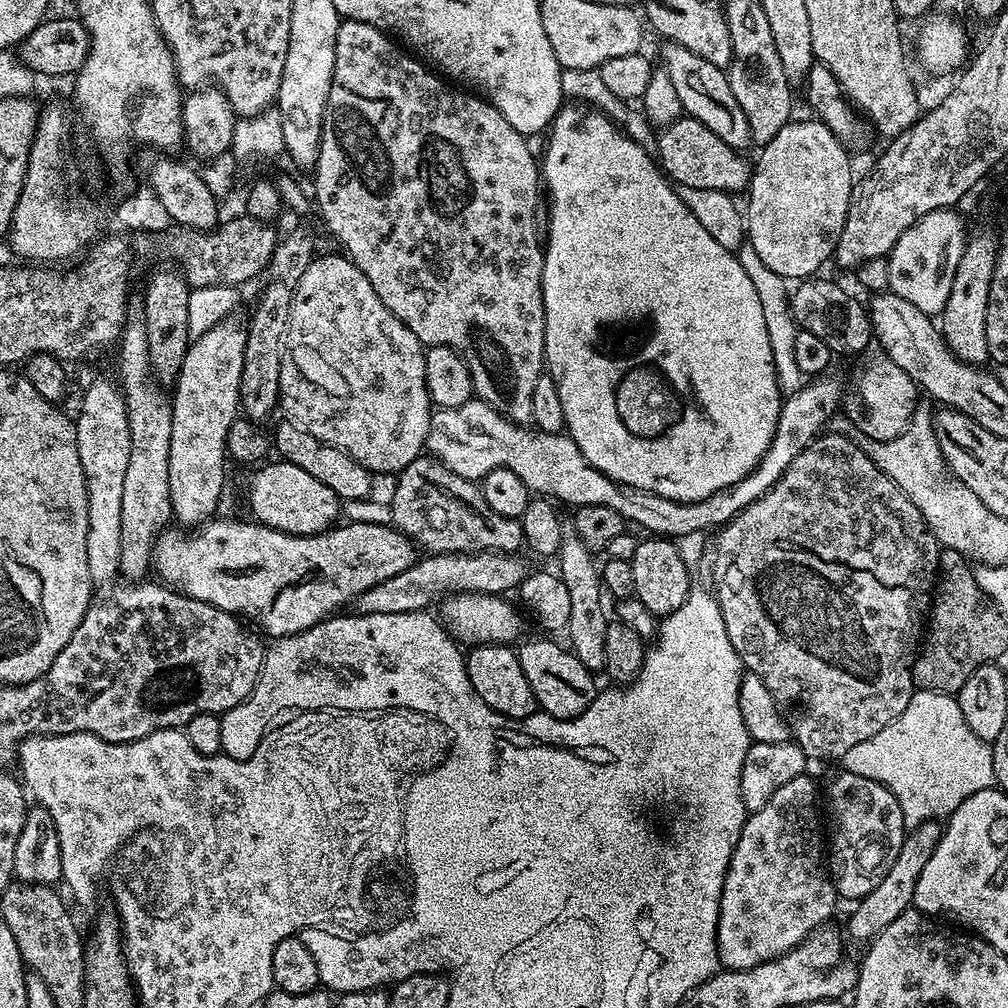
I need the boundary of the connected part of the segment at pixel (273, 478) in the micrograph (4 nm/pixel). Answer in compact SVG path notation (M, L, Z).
M268 462L257 467L253 471L257 472L253 474L252 481L248 484L248 504L253 512L251 515L259 523L286 534L313 536L328 531L341 519L342 504L336 499L330 486L325 486L324 483L318 482L318 478L306 474L302 466L283 462L272 463Z

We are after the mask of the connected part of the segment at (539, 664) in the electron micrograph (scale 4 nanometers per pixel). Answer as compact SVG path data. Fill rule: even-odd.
M526 640L519 645L518 655L522 674L526 674L530 690L534 690L537 709L559 720L573 720L581 716L598 695L597 677L578 662L571 647L555 644L552 640Z

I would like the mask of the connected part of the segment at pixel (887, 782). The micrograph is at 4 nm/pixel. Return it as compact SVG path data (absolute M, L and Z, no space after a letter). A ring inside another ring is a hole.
M913 691L906 710L902 710L902 714L894 718L890 726L878 730L874 738L858 742L858 746L854 746L850 753L851 760L851 772L886 786L886 790L898 798L904 826L908 830L928 820L939 821L951 816L954 810L958 810L958 806L962 806L962 802L966 802L966 798L970 798L970 794L978 794L978 790L986 790L996 783L991 743L978 738L978 734L970 730L966 718L962 718L958 702L946 692Z

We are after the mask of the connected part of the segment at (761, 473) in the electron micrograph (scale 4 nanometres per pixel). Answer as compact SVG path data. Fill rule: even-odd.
M816 378L805 383L803 388L781 403L774 438L758 466L754 466L754 470L746 474L742 482L734 482L734 486L726 486L726 490L718 490L710 494L710 498L698 502L674 502L670 498L662 498L662 494L638 490L638 486L612 480L588 461L571 436L515 424L498 414L488 403L475 398L467 400L462 406L433 411L425 449L429 455L467 480L478 482L491 470L513 470L531 493L556 502L562 500L576 508L610 506L610 510L622 514L629 525L646 528L650 531L647 533L658 538L679 538L694 532L705 533L708 528L723 528L743 508L762 498L762 494L776 485L790 462L794 462L794 458L806 450L808 443L825 431L824 423L828 415L840 404L840 384L828 379Z

